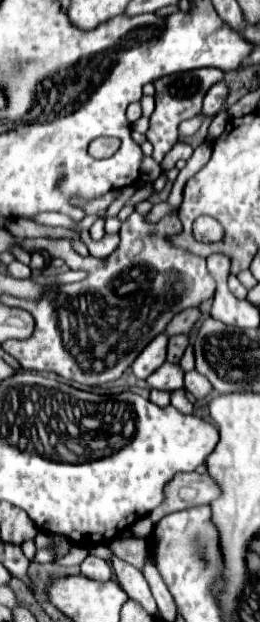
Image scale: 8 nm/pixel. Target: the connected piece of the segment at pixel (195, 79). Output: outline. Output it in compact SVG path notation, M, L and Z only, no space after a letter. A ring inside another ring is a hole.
M194 69L194 71L184 71L184 73L178 73L178 75L162 77L160 81L154 81L156 109L150 117L150 127L146 131L146 139L154 145L152 159L156 163L162 163L164 155L178 143L176 127L180 125L180 121L200 113L202 111L202 99L206 95L206 91L222 79L224 79L224 71L220 71L220 69Z

